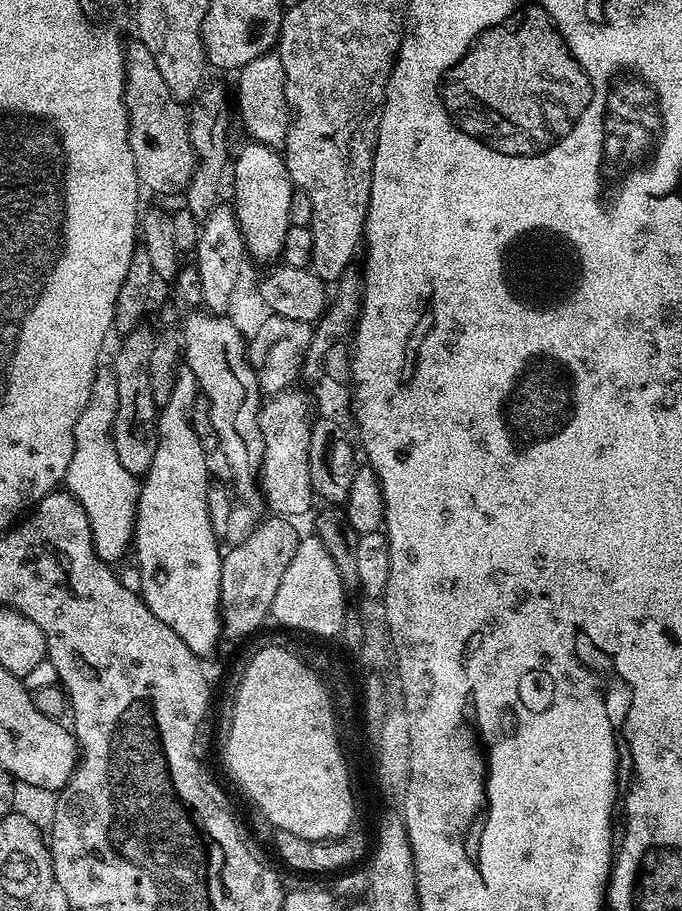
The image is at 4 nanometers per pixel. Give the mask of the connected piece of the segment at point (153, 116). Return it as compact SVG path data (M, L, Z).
M139 42L129 43L126 48L124 101L128 111L128 141L141 185L160 196L183 193L197 164L188 129L189 113L170 86L166 86L158 71L158 62L154 62L154 54Z

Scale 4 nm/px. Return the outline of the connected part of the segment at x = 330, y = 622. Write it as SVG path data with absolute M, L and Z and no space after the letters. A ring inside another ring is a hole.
M314 534L305 535L300 541L298 550L294 550L294 558L290 558L290 566L286 566L286 574L282 574L282 586L278 586L278 594L274 594L271 619L285 624L288 628L297 628L312 638L320 636L336 636L344 628L344 595L346 589L338 574L338 566L334 566L334 558L330 558L326 546Z

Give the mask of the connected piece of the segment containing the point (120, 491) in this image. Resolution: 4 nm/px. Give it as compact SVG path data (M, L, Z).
M97 371L90 390L90 402L86 402L86 410L78 414L78 422L74 426L74 454L63 479L67 491L80 503L82 510L86 510L98 558L109 562L122 559L124 547L133 543L141 485L141 481L130 474L122 462L118 462L118 454L114 450L112 423L117 410L118 386L111 371Z

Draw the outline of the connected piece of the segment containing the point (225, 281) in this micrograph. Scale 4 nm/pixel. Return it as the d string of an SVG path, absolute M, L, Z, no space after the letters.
M216 203L210 210L209 217L200 225L200 237L194 249L194 263L198 276L202 278L202 304L207 311L227 313L230 293L246 268L244 260L246 261L246 245L236 209L231 203Z

